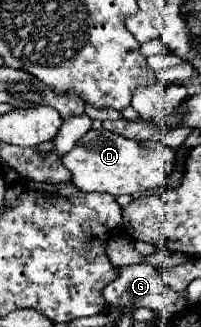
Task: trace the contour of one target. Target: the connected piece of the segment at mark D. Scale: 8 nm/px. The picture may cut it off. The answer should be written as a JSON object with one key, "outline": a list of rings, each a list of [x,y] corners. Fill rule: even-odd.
{"outline":[[[104,128],[88,130],[70,152],[62,156],[62,164],[72,172],[72,184],[82,192],[106,192],[112,196],[136,194],[158,188],[174,168],[174,150],[154,140],[128,140]]]}

